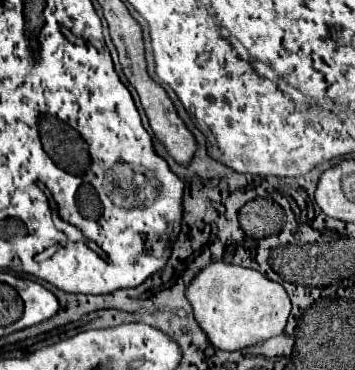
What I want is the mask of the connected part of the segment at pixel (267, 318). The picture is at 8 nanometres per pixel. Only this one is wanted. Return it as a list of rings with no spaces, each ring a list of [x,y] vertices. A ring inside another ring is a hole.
[[[225,262],[207,264],[191,280],[185,294],[199,328],[207,334],[207,340],[225,352],[243,350],[281,334],[291,312],[289,296],[279,282],[265,278],[253,268]]]

